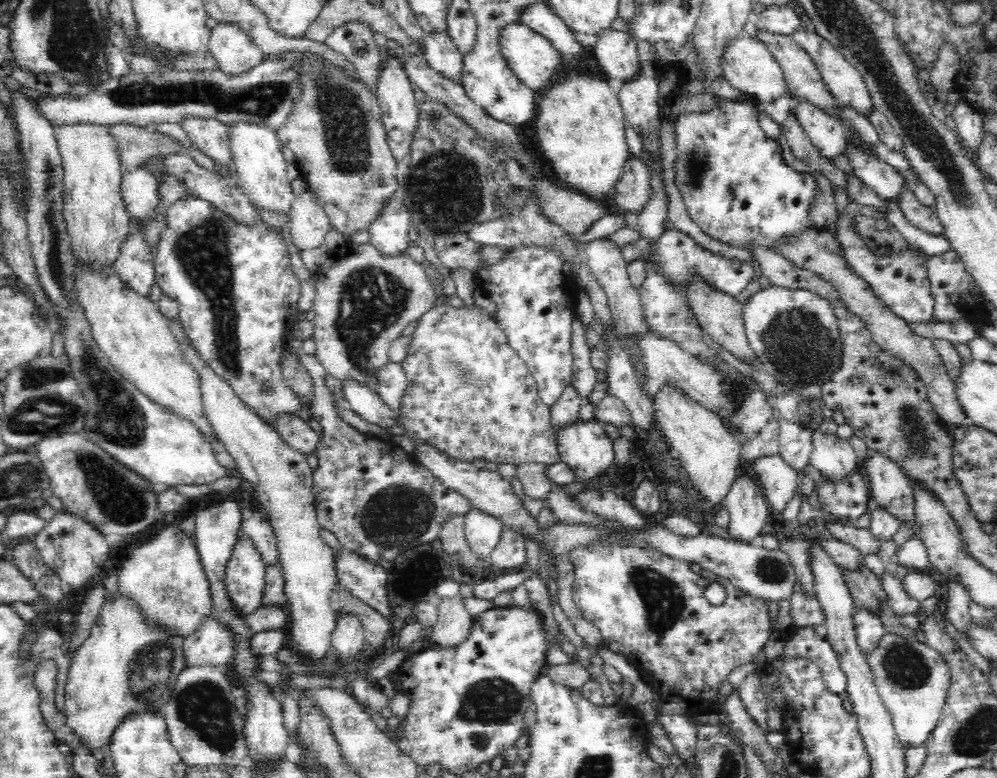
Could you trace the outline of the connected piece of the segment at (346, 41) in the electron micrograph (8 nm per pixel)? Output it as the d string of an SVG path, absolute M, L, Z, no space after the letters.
M347 22L338 26L325 39L328 49L342 55L355 66L356 73L376 91L376 72L380 68L379 47L372 37L373 31L361 22Z

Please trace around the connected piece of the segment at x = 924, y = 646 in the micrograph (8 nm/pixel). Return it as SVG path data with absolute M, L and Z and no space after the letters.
M884 630L874 647L864 653L864 661L874 677L876 692L891 715L898 739L902 744L925 745L942 715L952 684L950 665L945 656L928 642Z

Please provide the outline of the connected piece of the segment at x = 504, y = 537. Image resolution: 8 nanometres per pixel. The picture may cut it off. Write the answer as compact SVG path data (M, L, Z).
M505 527L498 544L488 557L499 568L516 568L526 562L526 551L522 537Z

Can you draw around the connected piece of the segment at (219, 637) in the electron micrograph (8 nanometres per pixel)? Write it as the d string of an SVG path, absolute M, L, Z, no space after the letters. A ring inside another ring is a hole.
M212 611L186 636L184 645L187 664L213 663L226 668L230 654L234 654L234 650L230 650L230 632Z

